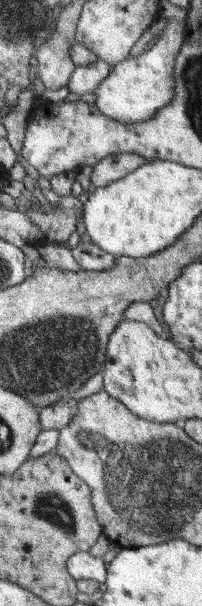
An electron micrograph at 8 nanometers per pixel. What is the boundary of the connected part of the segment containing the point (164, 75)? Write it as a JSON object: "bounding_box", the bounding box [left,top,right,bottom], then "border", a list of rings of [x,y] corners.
{"bounding_box":[92,20,186,124],"border":[[[168,20],[165,29],[157,36],[158,40],[147,52],[112,66],[107,78],[103,79],[93,91],[97,96],[92,105],[93,109],[97,109],[103,116],[109,116],[112,120],[122,121],[123,124],[139,123],[155,117],[159,109],[167,107],[174,100],[176,93],[173,68],[175,59],[186,41],[186,35],[185,28],[179,21]]]}

